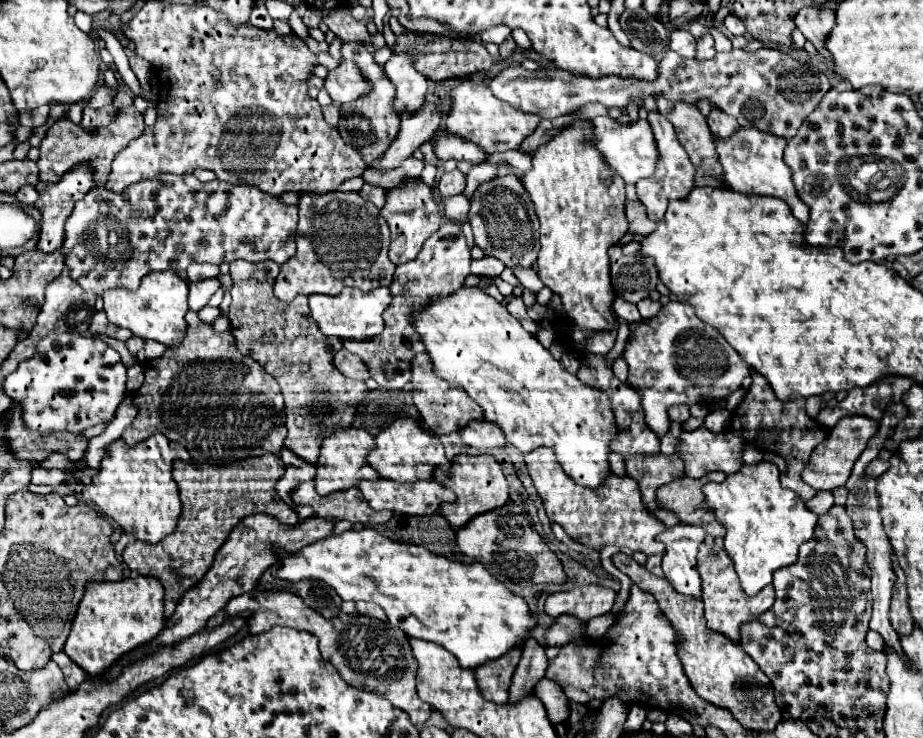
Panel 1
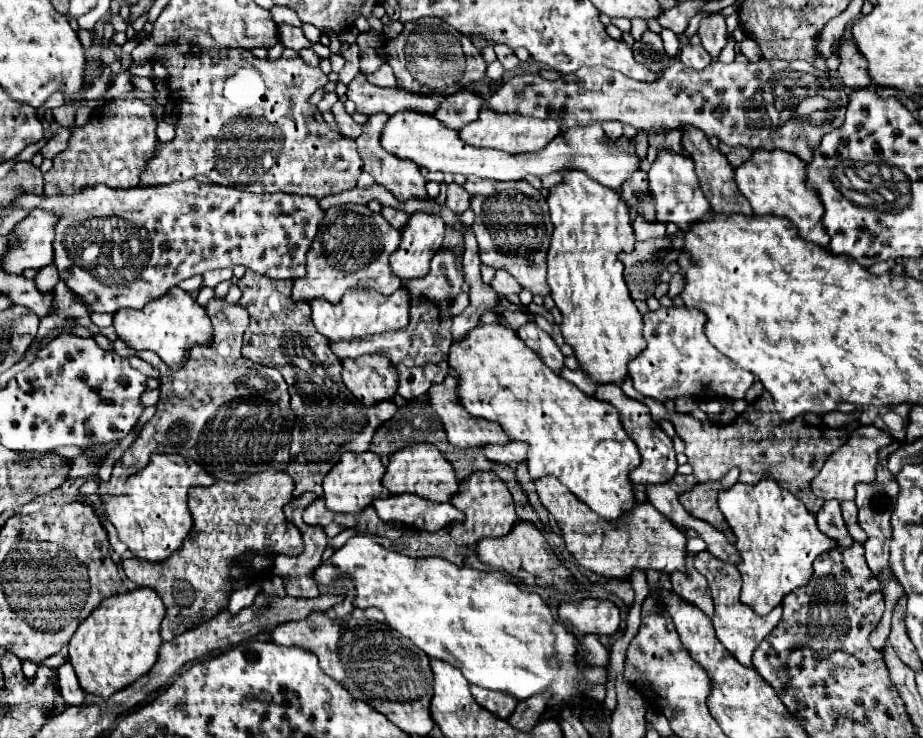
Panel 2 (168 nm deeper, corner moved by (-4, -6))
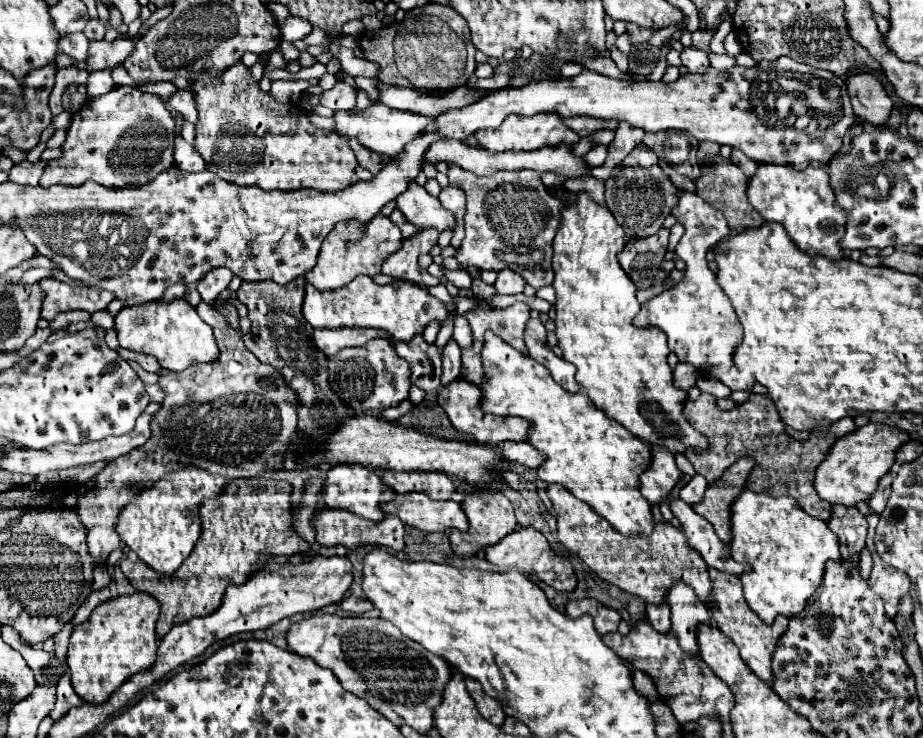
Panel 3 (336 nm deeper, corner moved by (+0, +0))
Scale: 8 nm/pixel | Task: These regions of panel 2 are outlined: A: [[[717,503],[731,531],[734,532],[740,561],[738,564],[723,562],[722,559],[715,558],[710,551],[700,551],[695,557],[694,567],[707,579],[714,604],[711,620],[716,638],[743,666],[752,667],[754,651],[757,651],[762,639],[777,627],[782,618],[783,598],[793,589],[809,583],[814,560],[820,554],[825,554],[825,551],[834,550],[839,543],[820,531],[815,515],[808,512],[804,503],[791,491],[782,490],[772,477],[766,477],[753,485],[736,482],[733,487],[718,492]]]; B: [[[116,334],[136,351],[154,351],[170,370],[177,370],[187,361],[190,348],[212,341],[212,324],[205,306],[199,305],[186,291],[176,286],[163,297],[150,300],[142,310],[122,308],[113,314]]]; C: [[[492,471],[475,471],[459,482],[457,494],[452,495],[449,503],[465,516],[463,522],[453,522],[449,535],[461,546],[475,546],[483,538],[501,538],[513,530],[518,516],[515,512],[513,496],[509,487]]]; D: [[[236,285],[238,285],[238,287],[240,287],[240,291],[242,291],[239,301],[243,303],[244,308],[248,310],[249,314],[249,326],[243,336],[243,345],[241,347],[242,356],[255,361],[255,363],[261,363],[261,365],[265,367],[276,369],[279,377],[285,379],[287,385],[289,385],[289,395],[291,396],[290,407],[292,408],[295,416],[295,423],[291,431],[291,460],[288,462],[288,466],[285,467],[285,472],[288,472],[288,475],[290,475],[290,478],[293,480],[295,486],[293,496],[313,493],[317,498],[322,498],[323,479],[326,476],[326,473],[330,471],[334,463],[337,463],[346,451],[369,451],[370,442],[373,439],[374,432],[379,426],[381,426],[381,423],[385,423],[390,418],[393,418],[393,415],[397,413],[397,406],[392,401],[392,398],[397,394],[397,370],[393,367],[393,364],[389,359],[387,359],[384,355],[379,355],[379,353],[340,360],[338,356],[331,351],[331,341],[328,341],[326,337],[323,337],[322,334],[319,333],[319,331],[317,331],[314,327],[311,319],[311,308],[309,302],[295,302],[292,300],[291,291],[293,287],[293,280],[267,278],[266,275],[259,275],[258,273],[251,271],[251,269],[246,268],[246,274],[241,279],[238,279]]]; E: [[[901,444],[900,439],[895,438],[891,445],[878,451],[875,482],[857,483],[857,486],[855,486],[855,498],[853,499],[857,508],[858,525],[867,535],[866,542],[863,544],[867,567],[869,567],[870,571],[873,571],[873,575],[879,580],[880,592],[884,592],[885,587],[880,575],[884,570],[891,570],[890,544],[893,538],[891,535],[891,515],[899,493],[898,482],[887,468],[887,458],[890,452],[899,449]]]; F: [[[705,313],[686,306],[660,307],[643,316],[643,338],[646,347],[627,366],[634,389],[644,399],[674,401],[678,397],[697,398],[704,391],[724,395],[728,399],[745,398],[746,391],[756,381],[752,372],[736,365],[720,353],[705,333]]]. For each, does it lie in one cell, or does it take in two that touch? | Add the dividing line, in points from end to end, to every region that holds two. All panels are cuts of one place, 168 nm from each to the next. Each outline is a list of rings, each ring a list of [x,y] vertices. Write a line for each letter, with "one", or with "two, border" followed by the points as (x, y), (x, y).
A: two, border (736, 564), (742, 582), (739, 599), (743, 603), (758, 614), (767, 614), (780, 605)
B: one
C: one
D: two, border (342, 360), (342, 382), (362, 403), (371, 405), (381, 400), (391, 400)
E: one
F: one

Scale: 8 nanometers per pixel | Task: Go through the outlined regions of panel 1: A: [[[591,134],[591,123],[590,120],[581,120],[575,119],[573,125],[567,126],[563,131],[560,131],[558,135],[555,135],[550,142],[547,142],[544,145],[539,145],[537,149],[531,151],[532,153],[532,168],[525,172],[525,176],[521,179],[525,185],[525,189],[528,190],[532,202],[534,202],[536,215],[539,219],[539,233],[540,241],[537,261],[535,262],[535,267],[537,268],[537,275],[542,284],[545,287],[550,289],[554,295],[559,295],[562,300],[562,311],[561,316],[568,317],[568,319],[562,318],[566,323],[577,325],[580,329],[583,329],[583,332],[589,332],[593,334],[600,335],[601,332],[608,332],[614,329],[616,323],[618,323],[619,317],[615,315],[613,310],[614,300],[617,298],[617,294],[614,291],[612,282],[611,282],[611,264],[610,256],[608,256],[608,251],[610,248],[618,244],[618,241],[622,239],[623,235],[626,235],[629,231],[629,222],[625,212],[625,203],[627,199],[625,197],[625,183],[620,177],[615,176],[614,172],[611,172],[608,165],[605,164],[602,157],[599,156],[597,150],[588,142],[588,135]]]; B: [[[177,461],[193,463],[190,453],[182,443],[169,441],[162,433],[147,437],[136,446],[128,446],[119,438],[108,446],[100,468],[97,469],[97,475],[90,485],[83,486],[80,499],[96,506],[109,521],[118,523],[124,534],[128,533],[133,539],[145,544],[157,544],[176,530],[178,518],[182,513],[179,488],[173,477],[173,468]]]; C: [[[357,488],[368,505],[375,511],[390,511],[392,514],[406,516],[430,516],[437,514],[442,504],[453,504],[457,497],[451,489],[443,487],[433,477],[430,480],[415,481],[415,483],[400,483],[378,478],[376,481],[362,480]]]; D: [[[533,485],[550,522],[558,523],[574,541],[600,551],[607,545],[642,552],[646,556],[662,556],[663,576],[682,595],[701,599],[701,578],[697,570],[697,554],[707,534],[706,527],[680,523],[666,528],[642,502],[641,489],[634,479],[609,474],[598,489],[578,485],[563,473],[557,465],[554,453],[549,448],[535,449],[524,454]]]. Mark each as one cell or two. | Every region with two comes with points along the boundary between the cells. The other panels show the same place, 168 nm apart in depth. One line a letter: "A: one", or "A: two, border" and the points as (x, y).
A: one
B: one
C: one
D: two, border (667, 528), (655, 537), (664, 546), (663, 556)

